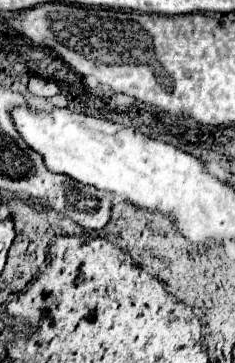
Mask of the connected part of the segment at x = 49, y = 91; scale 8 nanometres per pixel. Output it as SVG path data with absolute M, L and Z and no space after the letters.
M32 76L30 82L28 82L28 90L36 96L42 96L42 98L52 98L56 94L60 94L60 86L56 82L50 82L50 80L44 80L40 76Z

